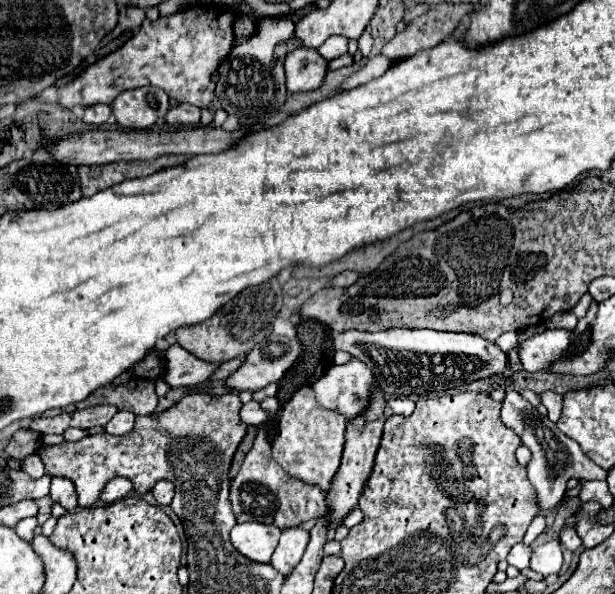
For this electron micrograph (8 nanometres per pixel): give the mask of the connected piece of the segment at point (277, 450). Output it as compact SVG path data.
M303 386L295 392L295 396L285 404L285 408L279 414L279 422L277 422L277 436L273 440L273 458L275 462L279 462L291 476L299 476L299 480L307 482L307 484L317 484L323 492L329 490L331 478L337 472L339 464L341 464L341 452L343 452L343 444L345 444L345 420L341 414L337 412L329 412L325 408L319 408L319 404L315 402L313 390L309 386Z

